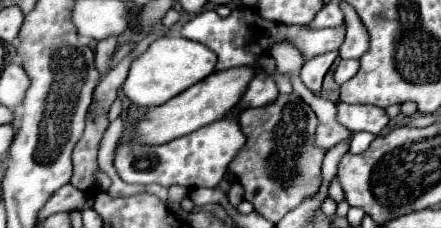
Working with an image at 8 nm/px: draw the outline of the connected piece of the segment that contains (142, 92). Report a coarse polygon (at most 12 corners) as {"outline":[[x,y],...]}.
{"outline":[[160,37],[132,61],[122,91],[162,105],[214,71],[202,43]]}

